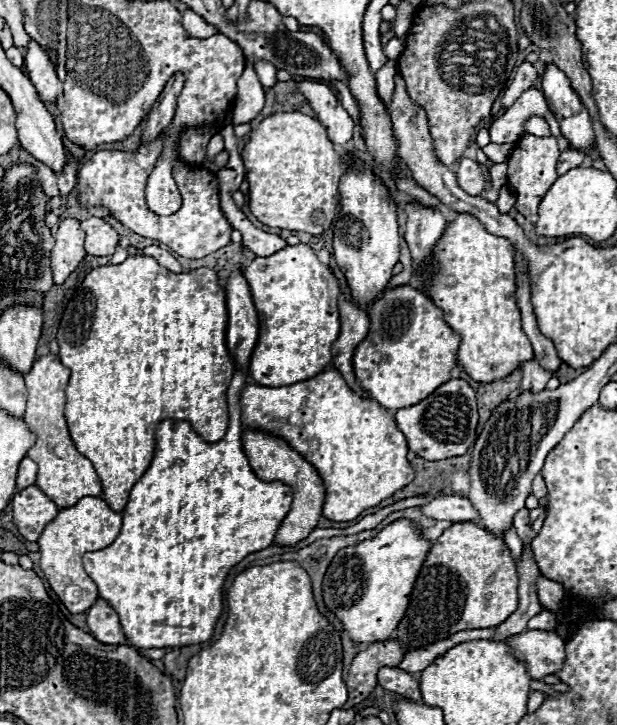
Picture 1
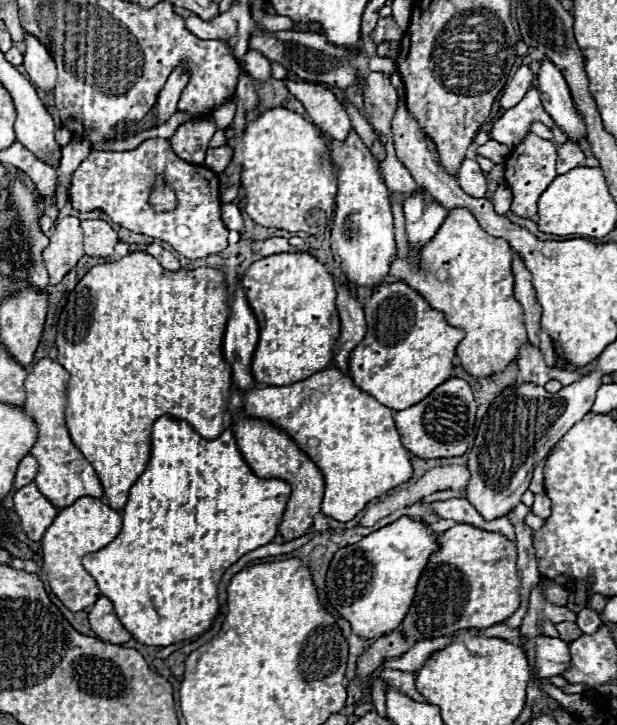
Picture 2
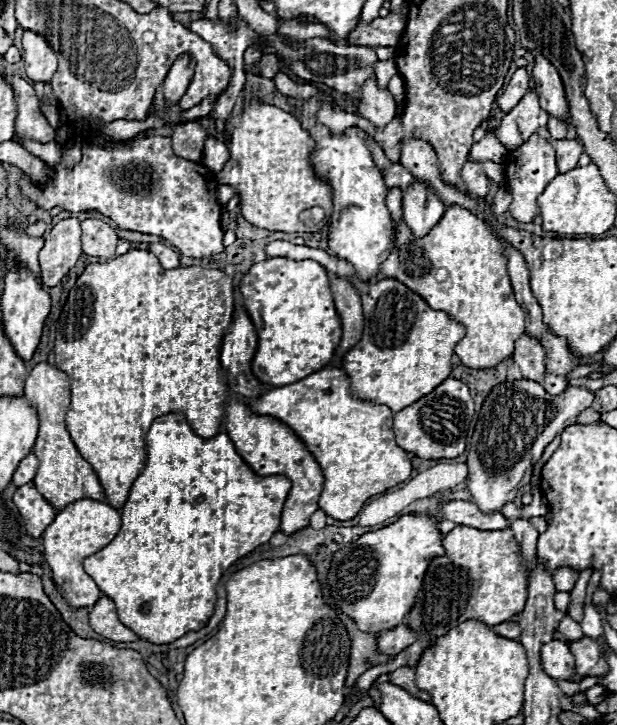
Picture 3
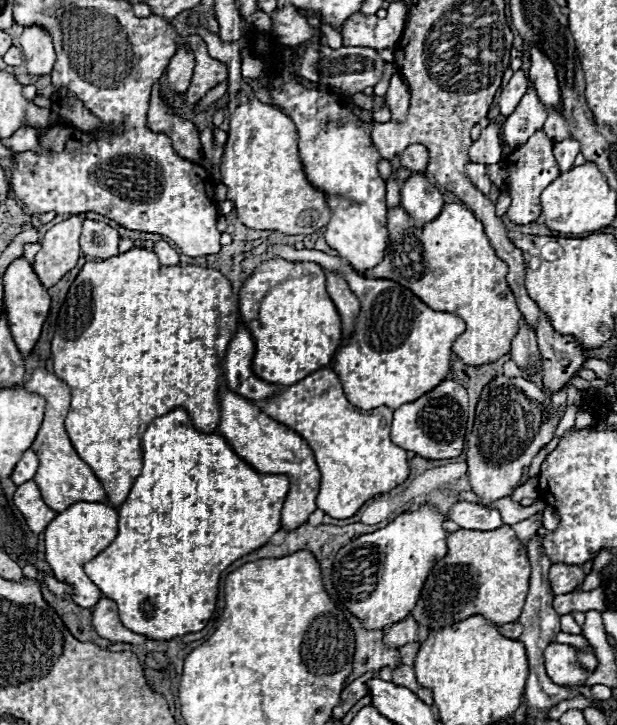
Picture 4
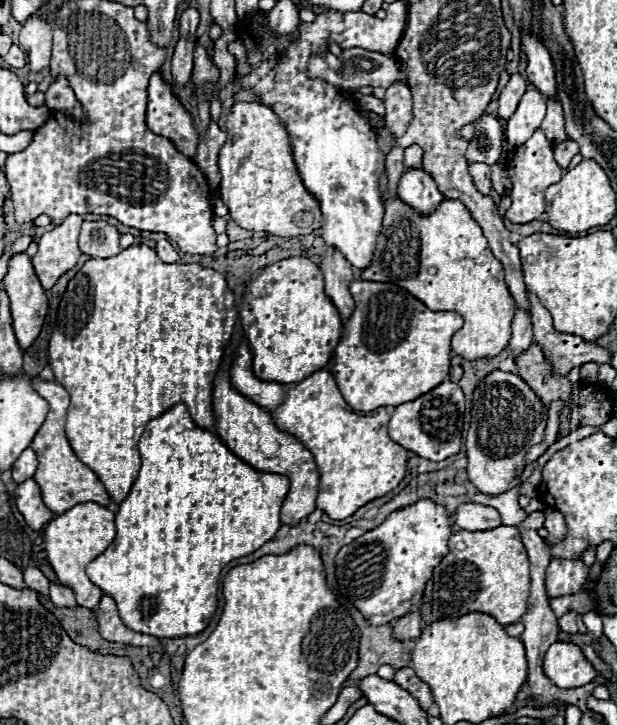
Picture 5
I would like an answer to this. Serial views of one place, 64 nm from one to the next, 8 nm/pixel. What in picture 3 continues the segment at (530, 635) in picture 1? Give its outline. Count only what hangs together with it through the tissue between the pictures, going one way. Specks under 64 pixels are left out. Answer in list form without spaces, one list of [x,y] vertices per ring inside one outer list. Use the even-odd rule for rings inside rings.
[[[562,640],[546,642],[540,648],[540,664],[550,678],[556,680],[572,680],[574,676],[574,656],[570,648]]]

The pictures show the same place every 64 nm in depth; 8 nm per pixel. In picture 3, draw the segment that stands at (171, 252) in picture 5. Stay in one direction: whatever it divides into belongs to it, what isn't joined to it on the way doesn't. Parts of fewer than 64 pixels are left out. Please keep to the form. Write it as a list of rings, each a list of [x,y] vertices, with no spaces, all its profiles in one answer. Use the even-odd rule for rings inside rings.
[[[150,244],[150,252],[160,260],[160,264],[166,268],[166,270],[172,270],[172,268],[178,268],[180,262],[178,262],[178,254],[164,246],[164,244]]]

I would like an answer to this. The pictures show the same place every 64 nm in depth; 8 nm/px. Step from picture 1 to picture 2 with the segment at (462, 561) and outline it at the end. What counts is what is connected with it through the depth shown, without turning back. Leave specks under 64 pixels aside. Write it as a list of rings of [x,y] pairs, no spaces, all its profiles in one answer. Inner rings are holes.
[[[456,524],[444,534],[438,536],[440,550],[436,550],[420,576],[412,606],[404,618],[404,622],[398,626],[398,632],[402,632],[408,640],[408,644],[416,644],[420,640],[432,640],[440,636],[452,636],[458,630],[482,630],[490,628],[494,624],[502,624],[506,618],[510,618],[518,606],[518,572],[516,572],[516,546],[508,542],[498,532],[486,532],[480,528],[474,528],[470,524]]]

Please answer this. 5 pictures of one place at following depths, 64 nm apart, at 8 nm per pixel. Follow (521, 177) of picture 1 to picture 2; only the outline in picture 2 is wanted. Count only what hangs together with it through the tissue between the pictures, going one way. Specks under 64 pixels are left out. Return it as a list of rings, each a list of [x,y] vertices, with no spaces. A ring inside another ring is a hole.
[[[528,134],[506,160],[506,182],[514,194],[512,212],[522,218],[532,218],[536,214],[536,204],[540,194],[556,178],[556,146],[536,134]]]

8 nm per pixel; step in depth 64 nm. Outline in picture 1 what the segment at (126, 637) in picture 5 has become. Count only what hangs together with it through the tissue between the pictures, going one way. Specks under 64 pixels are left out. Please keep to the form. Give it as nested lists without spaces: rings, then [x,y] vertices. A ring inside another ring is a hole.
[[[98,600],[90,610],[88,610],[88,628],[90,634],[100,640],[102,644],[124,644],[126,638],[122,634],[120,628],[120,620],[116,616],[116,612],[112,612],[112,608],[108,606],[106,600]]]

